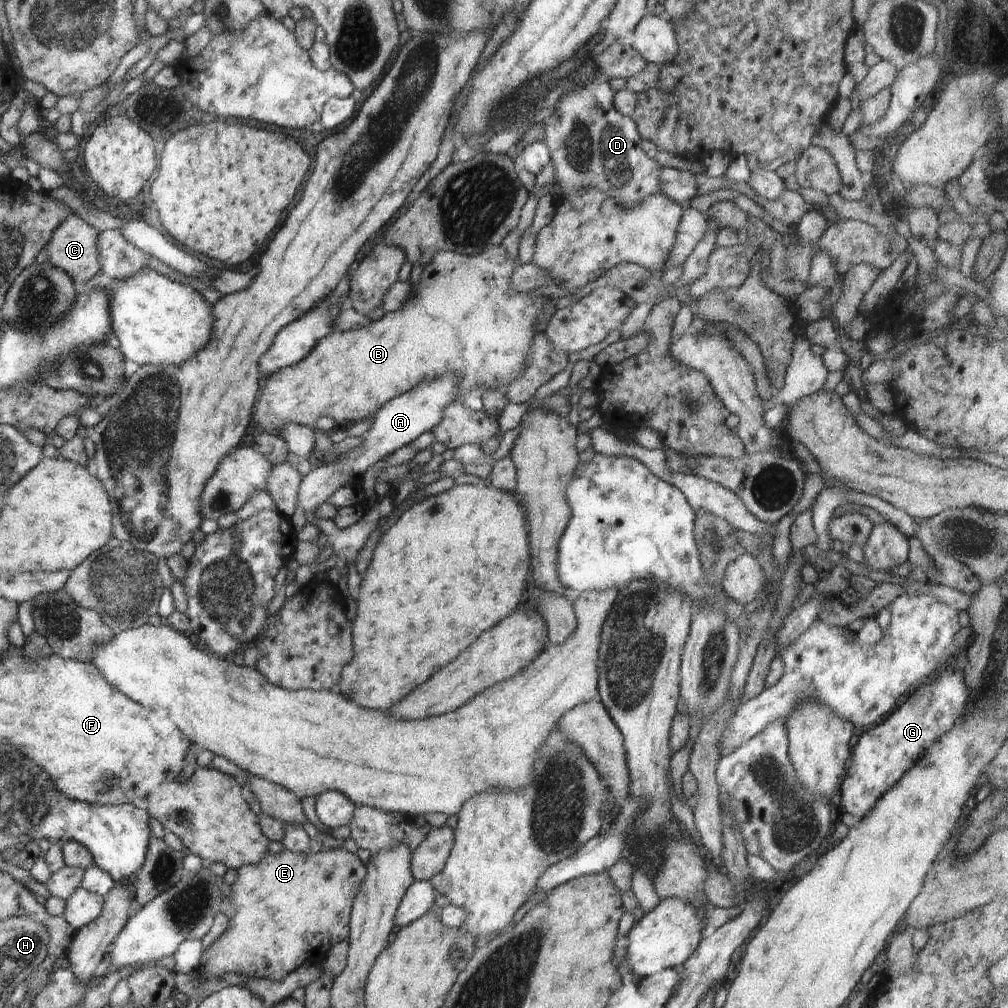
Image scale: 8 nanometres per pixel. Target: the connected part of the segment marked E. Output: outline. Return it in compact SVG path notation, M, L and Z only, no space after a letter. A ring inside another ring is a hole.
M342 847L307 853L286 849L278 853L266 851L255 865L245 865L236 871L237 879L232 884L234 895L229 899L237 907L236 915L229 920L224 933L201 956L200 967L212 976L234 973L283 981L304 963L318 966L334 944L348 940L351 908L365 875L365 863L358 859L357 854L342 850Z

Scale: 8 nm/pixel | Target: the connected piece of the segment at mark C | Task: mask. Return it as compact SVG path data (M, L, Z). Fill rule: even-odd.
M70 214L49 238L46 246L49 262L69 273L74 284L84 285L101 269L97 251L98 233L83 218Z

